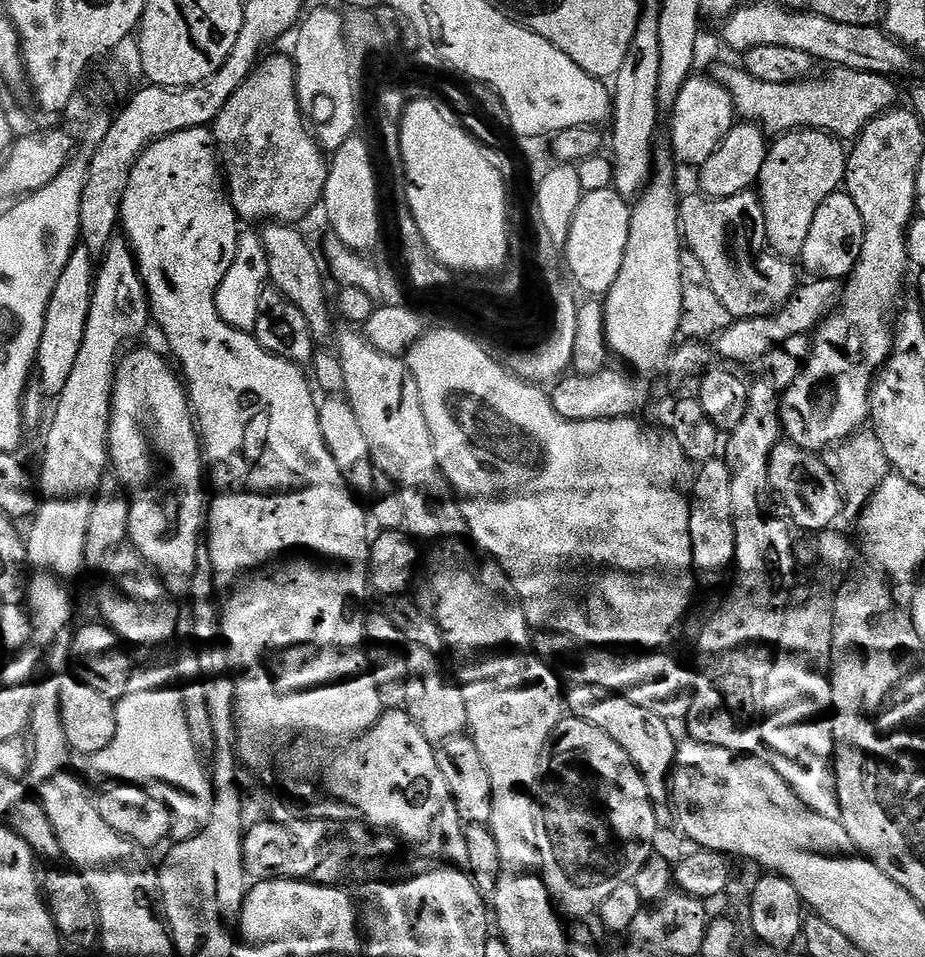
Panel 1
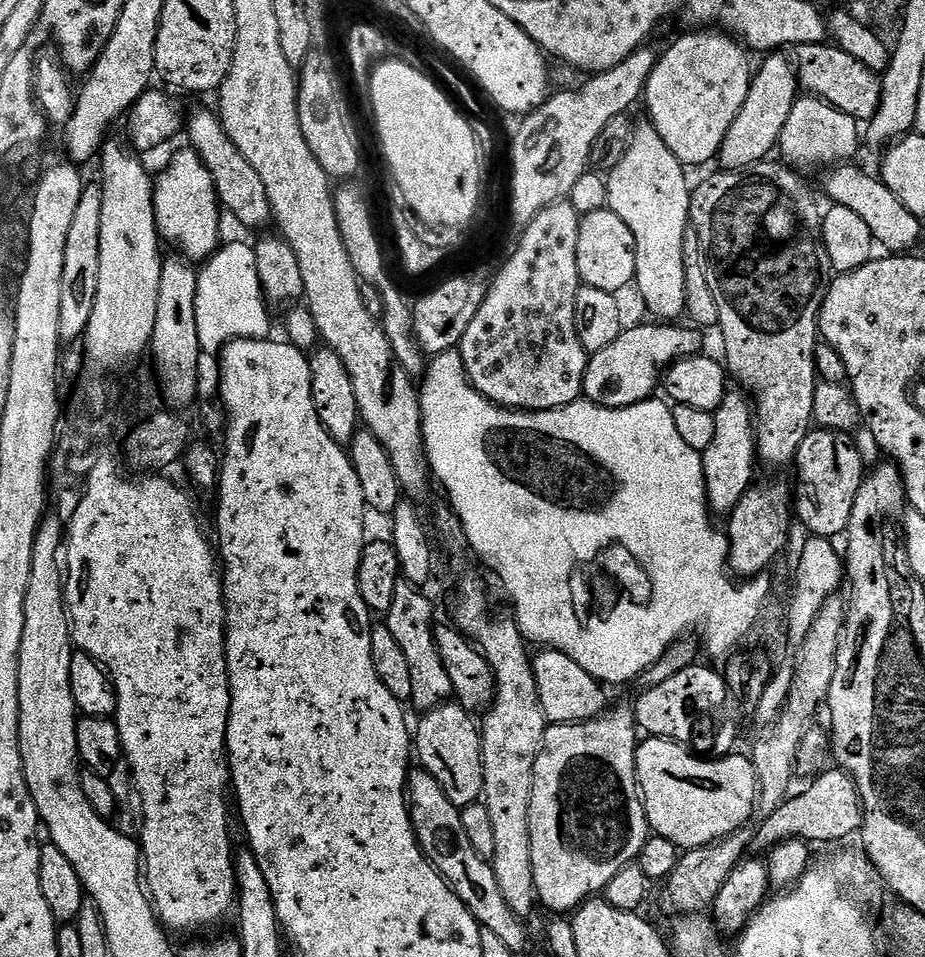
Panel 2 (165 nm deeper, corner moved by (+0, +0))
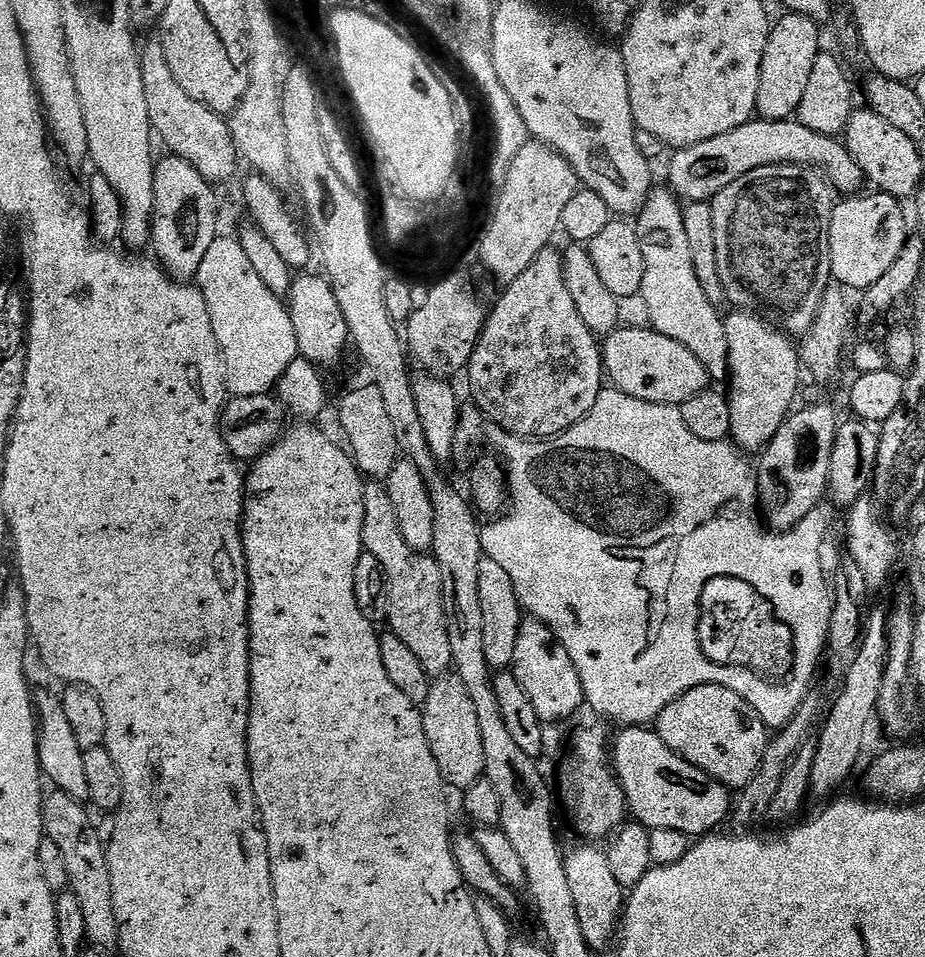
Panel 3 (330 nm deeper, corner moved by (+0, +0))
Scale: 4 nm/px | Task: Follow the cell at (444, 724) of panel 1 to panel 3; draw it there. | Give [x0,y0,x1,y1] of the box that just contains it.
[362,483,451,678]

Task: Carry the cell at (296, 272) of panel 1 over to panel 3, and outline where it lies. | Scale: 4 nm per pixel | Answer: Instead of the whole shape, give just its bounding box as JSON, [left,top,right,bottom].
[140,42,238,185]

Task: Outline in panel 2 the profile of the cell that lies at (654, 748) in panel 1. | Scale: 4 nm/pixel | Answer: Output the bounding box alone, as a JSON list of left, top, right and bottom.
[532,650,609,724]

